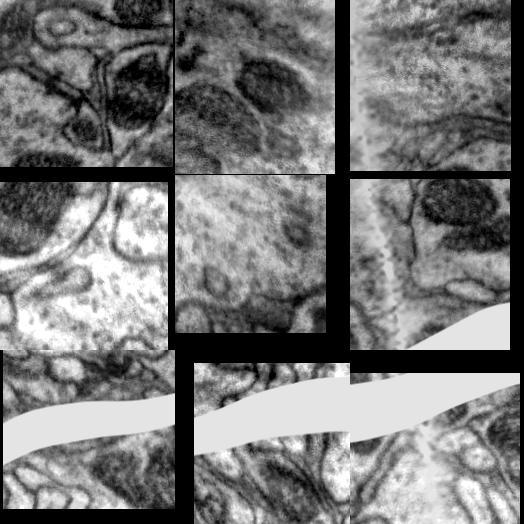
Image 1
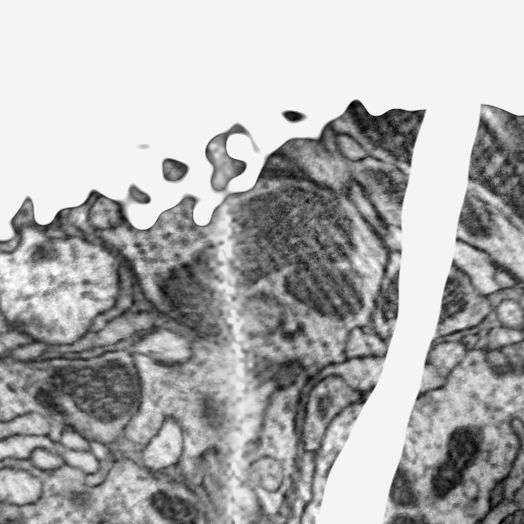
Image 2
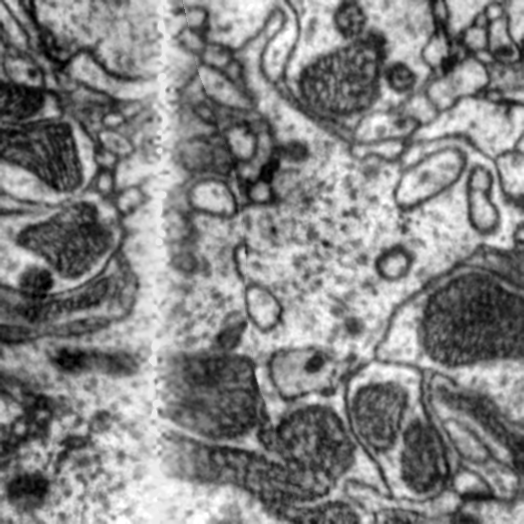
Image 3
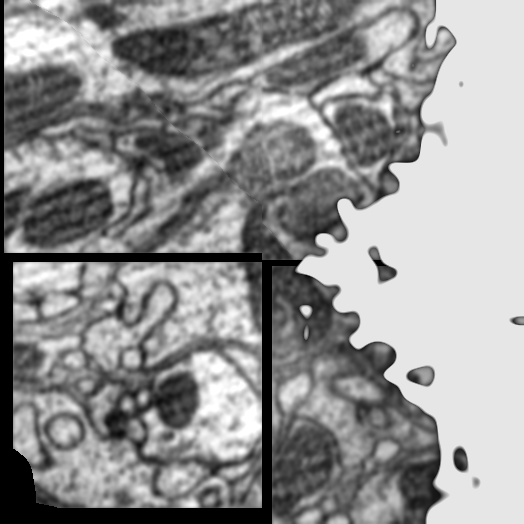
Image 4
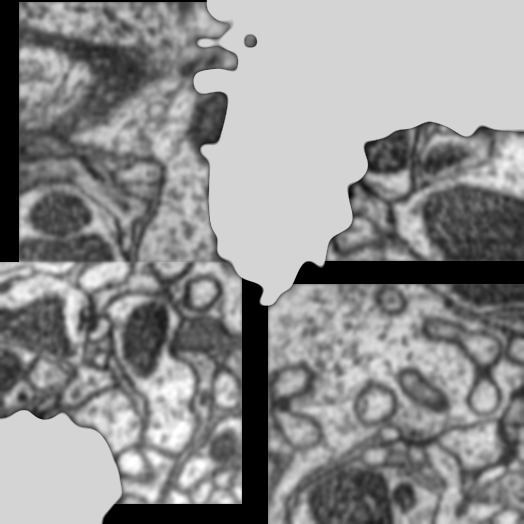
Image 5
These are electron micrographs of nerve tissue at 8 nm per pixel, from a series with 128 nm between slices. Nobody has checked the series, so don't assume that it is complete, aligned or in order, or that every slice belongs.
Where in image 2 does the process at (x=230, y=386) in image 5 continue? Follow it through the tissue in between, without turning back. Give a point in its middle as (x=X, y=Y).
(x=165, y=347)

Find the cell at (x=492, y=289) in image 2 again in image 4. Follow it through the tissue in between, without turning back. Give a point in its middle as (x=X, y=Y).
(x=352, y=84)

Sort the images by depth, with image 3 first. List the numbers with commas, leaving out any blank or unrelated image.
3, 5, 1, 4, 2

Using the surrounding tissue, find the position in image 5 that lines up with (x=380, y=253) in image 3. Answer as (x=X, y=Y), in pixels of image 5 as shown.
(x=382, y=325)

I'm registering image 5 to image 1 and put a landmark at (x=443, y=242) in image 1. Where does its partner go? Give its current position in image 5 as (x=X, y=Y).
(x=78, y=254)

